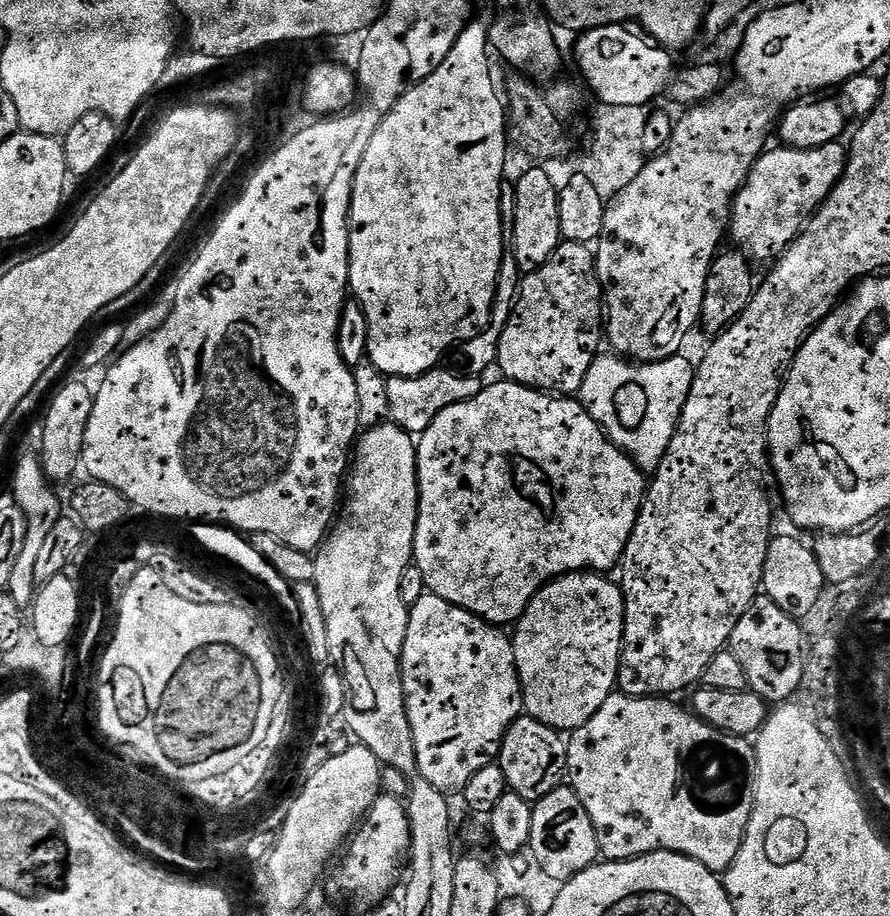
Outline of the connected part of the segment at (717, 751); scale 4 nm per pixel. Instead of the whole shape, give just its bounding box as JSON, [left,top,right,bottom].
[567,690,756,874]

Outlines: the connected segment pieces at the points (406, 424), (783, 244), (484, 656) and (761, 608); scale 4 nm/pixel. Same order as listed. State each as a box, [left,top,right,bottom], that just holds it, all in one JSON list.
[[386,366,482,434],[730,142,848,261],[400,591,524,793],[728,596,806,706]]

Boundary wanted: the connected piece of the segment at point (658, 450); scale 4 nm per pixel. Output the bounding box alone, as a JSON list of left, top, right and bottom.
[578,354,696,473]

